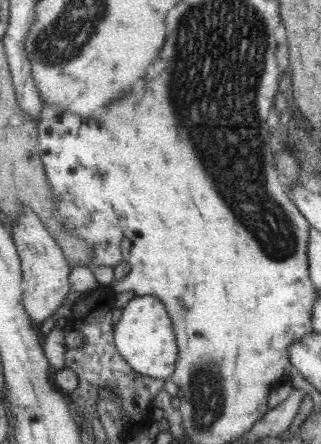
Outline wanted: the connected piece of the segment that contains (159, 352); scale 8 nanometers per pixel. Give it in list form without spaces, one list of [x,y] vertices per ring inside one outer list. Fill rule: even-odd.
[[[149,295],[134,296],[122,308],[112,333],[117,354],[133,372],[162,381],[170,378],[178,350],[172,322],[162,301]]]

